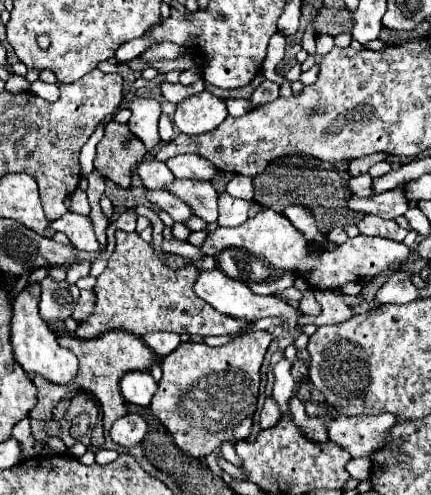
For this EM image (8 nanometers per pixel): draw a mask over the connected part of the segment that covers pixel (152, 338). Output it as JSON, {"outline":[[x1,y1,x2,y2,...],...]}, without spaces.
{"outline":[[144,333,142,341,158,357,166,357,170,351,174,351,180,345,180,335,178,333]]}

